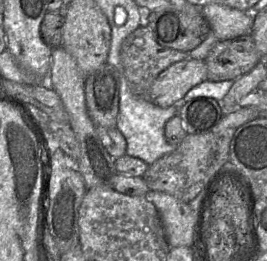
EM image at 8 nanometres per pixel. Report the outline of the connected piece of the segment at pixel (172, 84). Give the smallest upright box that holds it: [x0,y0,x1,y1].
[146,56,207,108]

